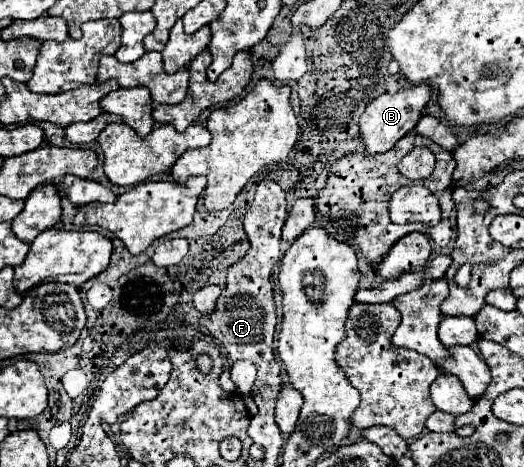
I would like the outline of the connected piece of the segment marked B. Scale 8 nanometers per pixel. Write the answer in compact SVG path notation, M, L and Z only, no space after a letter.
M426 84L420 86L412 86L406 90L398 90L396 94L382 94L376 100L372 100L364 114L360 116L360 138L366 146L366 154L382 154L388 152L400 138L404 138L408 132L414 130L418 118L422 116L422 108L426 106L426 102L430 100L430 88Z

